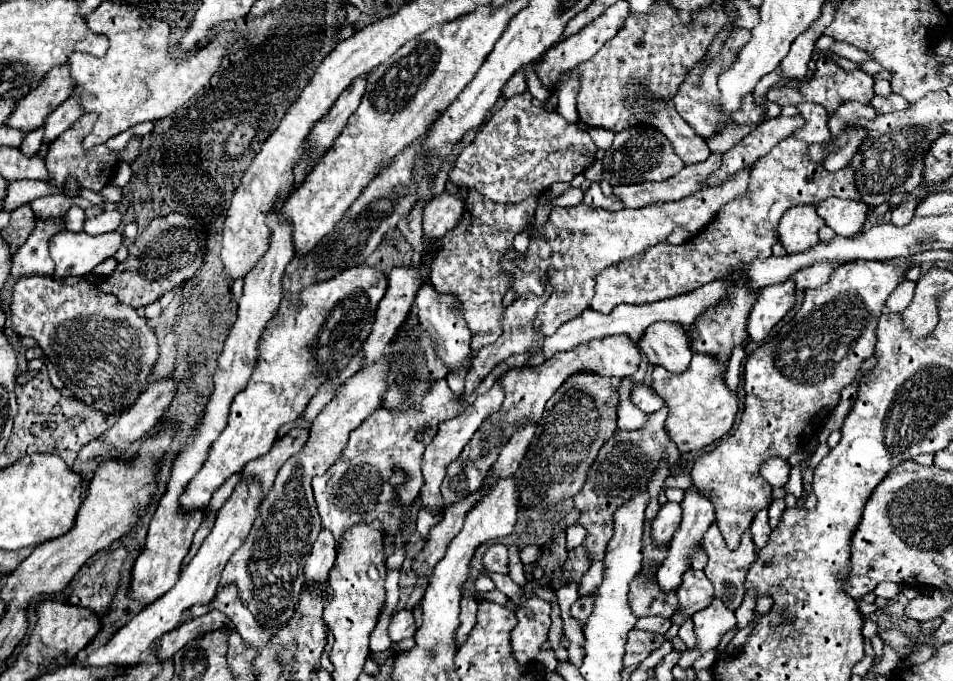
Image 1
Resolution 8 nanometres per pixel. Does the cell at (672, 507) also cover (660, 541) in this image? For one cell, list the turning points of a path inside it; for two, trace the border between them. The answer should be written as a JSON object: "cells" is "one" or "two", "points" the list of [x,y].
{"cells":"one","points":[[658,533]]}

